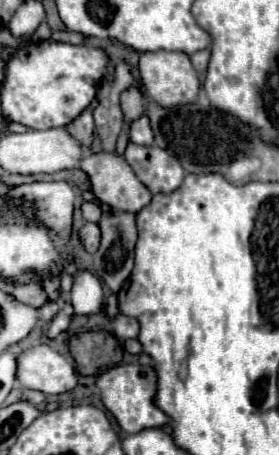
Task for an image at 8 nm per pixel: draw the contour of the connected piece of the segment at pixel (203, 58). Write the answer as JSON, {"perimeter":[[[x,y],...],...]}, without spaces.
{"perimeter":[[[208,49],[196,51],[196,53],[190,55],[190,59],[192,59],[194,69],[196,69],[200,75],[204,75],[204,73],[206,73],[206,67],[208,67],[208,61],[210,61],[210,51],[208,51]]]}

